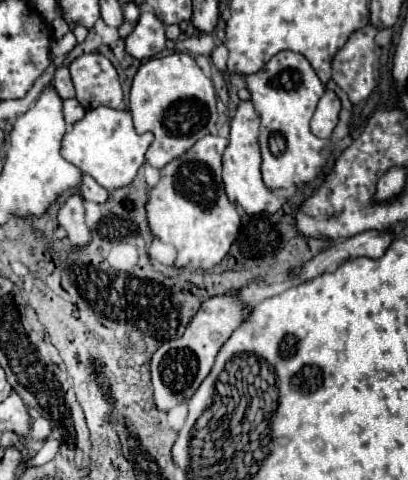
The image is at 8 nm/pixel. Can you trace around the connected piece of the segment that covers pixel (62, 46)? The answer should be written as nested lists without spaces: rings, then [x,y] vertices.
[[[70,30],[64,38],[60,38],[60,40],[56,42],[56,46],[52,46],[52,58],[54,58],[56,62],[60,62],[60,58],[66,56],[74,46],[76,46],[76,36],[74,36],[74,32]]]

